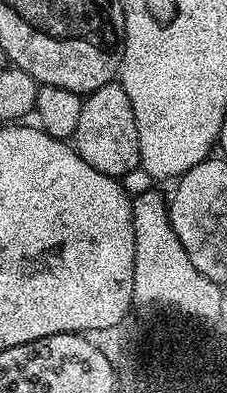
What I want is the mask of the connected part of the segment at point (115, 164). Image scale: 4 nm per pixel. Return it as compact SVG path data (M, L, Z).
M121 81L109 82L104 84L104 88L96 88L96 92L85 95L72 145L88 165L96 168L96 172L104 172L104 176L109 178L122 180L125 174L139 169L136 116L132 112L132 100L128 100L128 92L124 92Z

